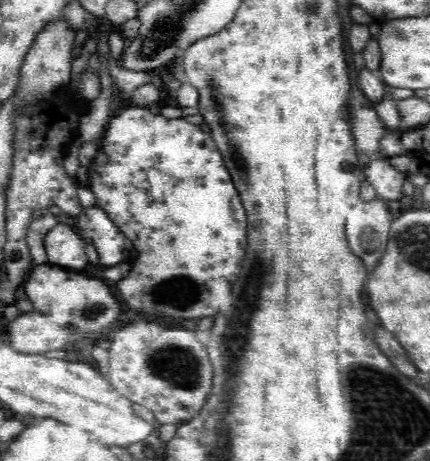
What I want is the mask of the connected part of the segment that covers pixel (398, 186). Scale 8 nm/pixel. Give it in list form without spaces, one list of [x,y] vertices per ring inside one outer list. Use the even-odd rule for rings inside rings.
[[[373,160],[372,163],[365,168],[365,174],[370,184],[376,188],[377,194],[384,199],[390,201],[409,202],[414,198],[414,194],[410,199],[404,198],[403,185],[407,175],[396,170],[392,164],[382,160]]]

